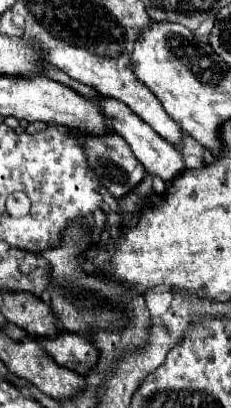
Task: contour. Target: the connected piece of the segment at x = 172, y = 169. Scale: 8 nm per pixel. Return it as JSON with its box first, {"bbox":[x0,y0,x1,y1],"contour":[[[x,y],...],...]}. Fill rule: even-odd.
{"bbox":[96,97,184,183],"contour":[[[96,97],[100,101],[100,105],[104,105],[104,109],[108,109],[108,117],[112,117],[112,129],[116,129],[116,133],[120,137],[124,137],[124,141],[130,145],[132,153],[138,157],[138,161],[146,167],[146,171],[150,175],[158,175],[162,177],[166,183],[170,183],[182,169],[184,169],[184,159],[178,153],[178,149],[164,141],[152,127],[148,127],[132,109],[128,109],[124,103],[110,99],[110,97]]]}

